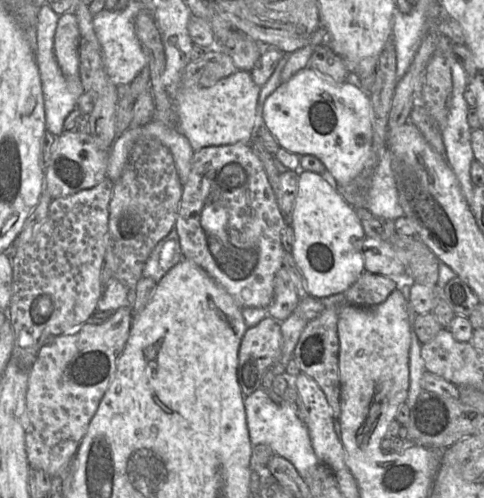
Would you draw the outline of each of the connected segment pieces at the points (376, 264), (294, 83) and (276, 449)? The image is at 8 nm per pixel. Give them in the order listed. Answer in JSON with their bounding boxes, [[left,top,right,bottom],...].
[[362,237,407,276],[262,67,373,184],[244,389,319,477]]

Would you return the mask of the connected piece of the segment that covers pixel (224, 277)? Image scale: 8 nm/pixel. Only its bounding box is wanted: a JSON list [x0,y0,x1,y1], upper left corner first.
[175,143,286,309]

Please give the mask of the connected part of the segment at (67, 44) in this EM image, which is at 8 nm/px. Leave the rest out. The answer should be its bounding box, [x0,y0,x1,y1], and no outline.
[54,13,80,78]

